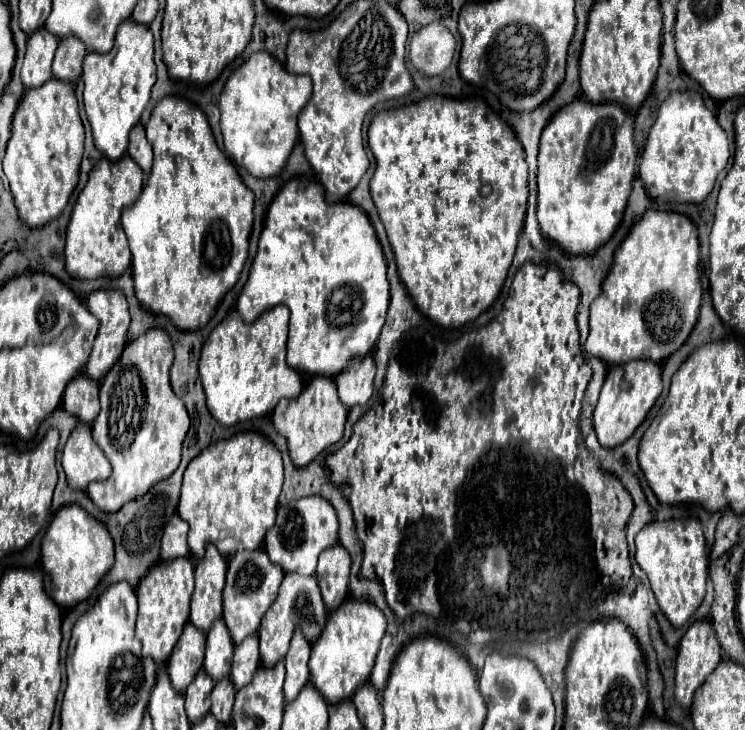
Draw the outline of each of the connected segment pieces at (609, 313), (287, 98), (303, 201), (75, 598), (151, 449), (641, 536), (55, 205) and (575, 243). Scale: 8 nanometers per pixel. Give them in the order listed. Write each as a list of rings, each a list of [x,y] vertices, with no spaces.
[[[647,210],[643,218],[631,228],[629,236],[615,252],[615,262],[603,282],[599,298],[591,304],[589,336],[585,352],[601,358],[609,366],[621,366],[629,360],[651,360],[661,364],[675,350],[679,350],[691,334],[701,304],[701,274],[699,274],[699,240],[697,226],[683,214],[669,210]]]
[[[255,52],[231,74],[219,100],[221,132],[227,156],[257,180],[279,176],[297,142],[297,116],[305,108],[305,102],[309,102],[309,96],[309,76],[287,74],[271,54]]]
[[[295,178],[287,182],[269,206],[259,238],[257,258],[253,260],[249,280],[239,294],[237,312],[241,314],[245,324],[253,324],[253,320],[257,320],[257,316],[261,316],[261,312],[267,312],[269,308],[277,304],[289,306],[289,366],[297,368],[297,372],[335,376],[337,372],[341,372],[341,368],[345,368],[345,364],[349,364],[349,360],[353,360],[353,356],[367,356],[377,344],[377,336],[385,324],[389,304],[387,264],[367,214],[351,202],[327,204],[323,200],[323,190],[309,188],[311,184],[319,186],[319,182],[311,182],[309,178]]]
[[[63,506],[51,520],[41,542],[41,564],[45,574],[45,592],[61,608],[73,608],[87,600],[99,580],[109,572],[115,560],[115,548],[101,522],[89,516],[81,506]]]
[[[151,328],[129,342],[117,364],[101,380],[101,412],[93,422],[93,440],[109,456],[113,474],[105,482],[91,482],[89,498],[103,512],[117,512],[149,488],[169,478],[181,462],[181,444],[189,430],[189,412],[169,384],[173,342],[161,328]]]
[[[693,518],[693,530],[687,528],[689,520],[665,520],[647,524],[635,538],[637,562],[645,570],[657,604],[671,626],[679,628],[699,608],[705,596],[705,582],[709,570],[709,556],[703,538],[703,526]]]
[[[47,80],[41,88],[25,90],[15,112],[3,170],[9,178],[21,222],[27,228],[41,228],[55,220],[67,206],[77,182],[83,156],[85,128],[79,118],[75,90],[69,82]]]
[[[573,100],[553,116],[541,134],[537,170],[537,220],[545,238],[557,242],[573,256],[593,256],[617,230],[637,164],[637,144],[633,138],[633,116],[619,104],[593,104]]]

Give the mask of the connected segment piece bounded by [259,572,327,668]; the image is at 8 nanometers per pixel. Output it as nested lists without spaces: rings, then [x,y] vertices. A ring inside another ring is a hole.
[[[287,572],[285,580],[281,582],[279,596],[273,602],[273,608],[269,608],[269,612],[265,612],[265,620],[261,622],[261,628],[259,628],[263,666],[273,668],[273,664],[277,664],[279,660],[285,658],[289,642],[291,642],[293,632],[295,632],[295,626],[301,628],[303,636],[309,642],[315,642],[325,626],[325,620],[327,620],[327,608],[323,604],[321,592],[319,592],[317,578],[315,576],[301,576],[297,572]]]

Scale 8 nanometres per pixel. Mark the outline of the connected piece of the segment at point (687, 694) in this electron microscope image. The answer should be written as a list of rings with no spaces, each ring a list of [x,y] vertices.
[[[707,620],[693,622],[689,630],[685,632],[681,644],[679,644],[679,656],[677,656],[677,670],[675,670],[675,700],[685,710],[691,708],[695,690],[705,682],[705,678],[715,670],[715,666],[721,662],[721,644],[713,632],[713,626]]]

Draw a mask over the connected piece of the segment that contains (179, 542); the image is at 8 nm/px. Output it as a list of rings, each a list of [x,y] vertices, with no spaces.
[[[175,514],[173,520],[165,526],[165,532],[163,532],[161,560],[175,560],[175,558],[189,556],[187,532],[189,532],[189,524],[185,524],[185,520],[181,520]]]

